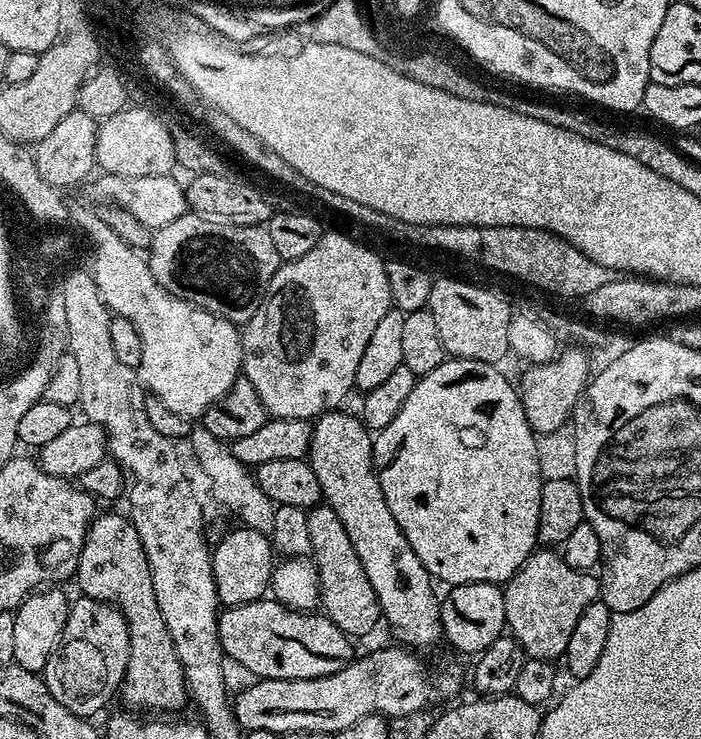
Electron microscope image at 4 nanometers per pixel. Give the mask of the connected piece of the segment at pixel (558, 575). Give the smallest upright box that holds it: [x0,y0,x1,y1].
[503,550,600,662]

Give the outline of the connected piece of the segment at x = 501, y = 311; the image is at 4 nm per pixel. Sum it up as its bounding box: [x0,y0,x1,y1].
[427,279,514,365]

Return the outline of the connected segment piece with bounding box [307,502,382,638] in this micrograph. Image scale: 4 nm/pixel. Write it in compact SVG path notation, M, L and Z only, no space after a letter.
M321 502L315 508L307 509L308 529L310 530L311 559L319 573L320 597L323 615L328 616L350 638L364 636L381 623L382 617L378 598L374 594L374 586L370 586L370 578L366 578L366 570L362 570L362 562L358 562L358 550L350 543L346 529L338 514Z

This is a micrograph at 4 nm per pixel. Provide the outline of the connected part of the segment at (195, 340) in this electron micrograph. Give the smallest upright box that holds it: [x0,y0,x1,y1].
[71,208,242,420]

